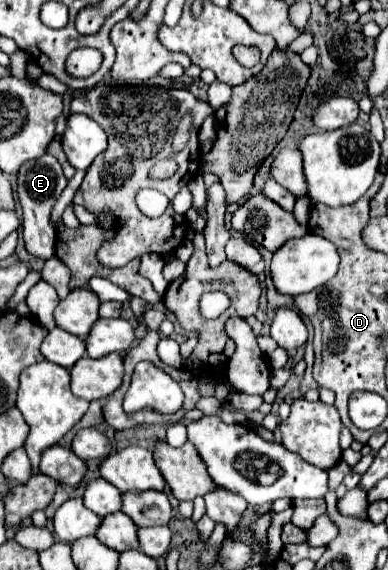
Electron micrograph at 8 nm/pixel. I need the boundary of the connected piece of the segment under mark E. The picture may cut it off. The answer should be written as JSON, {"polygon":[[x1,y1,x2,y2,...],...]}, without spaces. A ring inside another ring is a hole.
{"polygon":[[43,155,41,159,29,161,21,167,19,175,19,203,23,207,23,239,25,239,25,249,31,257,35,259,51,259,55,257,55,229,49,225,49,213,61,195,61,191,67,185,67,179,63,175,63,169,59,161,53,155]]}

